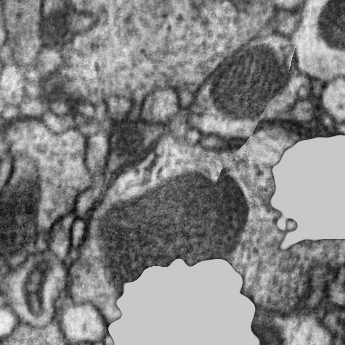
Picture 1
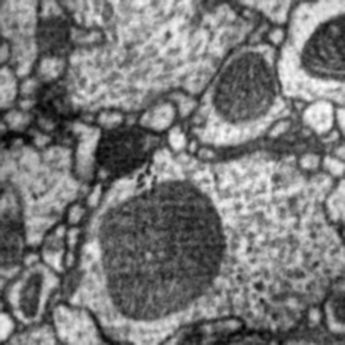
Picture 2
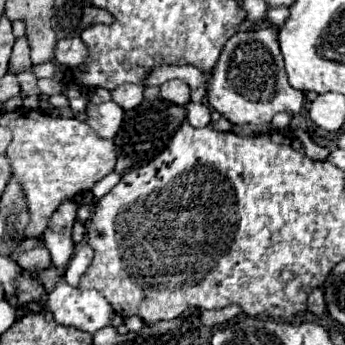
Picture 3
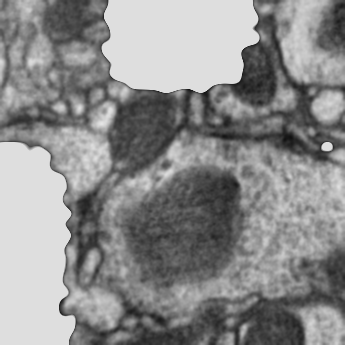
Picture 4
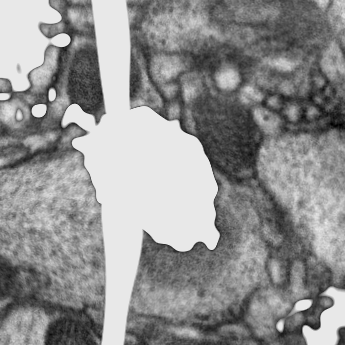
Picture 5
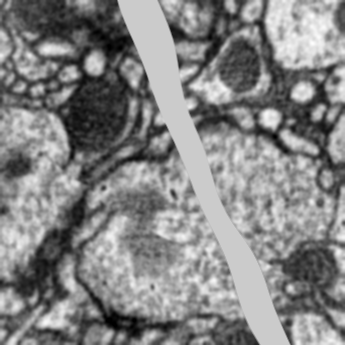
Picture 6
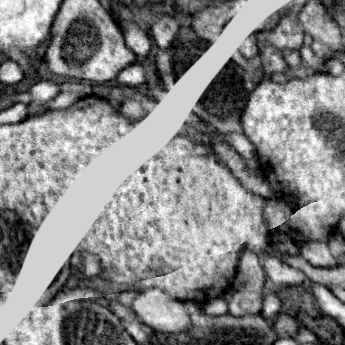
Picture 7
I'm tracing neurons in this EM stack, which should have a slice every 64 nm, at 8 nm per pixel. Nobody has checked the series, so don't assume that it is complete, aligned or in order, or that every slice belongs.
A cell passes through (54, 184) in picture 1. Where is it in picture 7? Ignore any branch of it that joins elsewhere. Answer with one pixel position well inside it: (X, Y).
(301, 130)

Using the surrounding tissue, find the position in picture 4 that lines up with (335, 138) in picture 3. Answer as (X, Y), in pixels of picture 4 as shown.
(334, 135)

